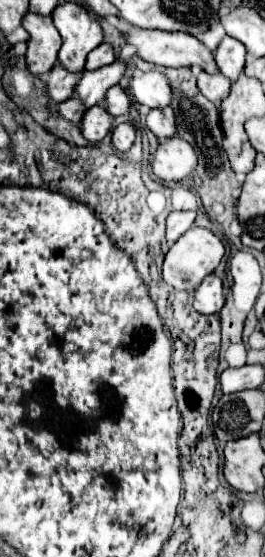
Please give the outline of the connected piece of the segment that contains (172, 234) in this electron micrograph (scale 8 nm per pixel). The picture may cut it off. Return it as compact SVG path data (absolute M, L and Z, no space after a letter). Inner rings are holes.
M172 211L168 215L168 227L166 227L166 239L168 243L174 243L182 233L186 233L196 219L196 211Z

